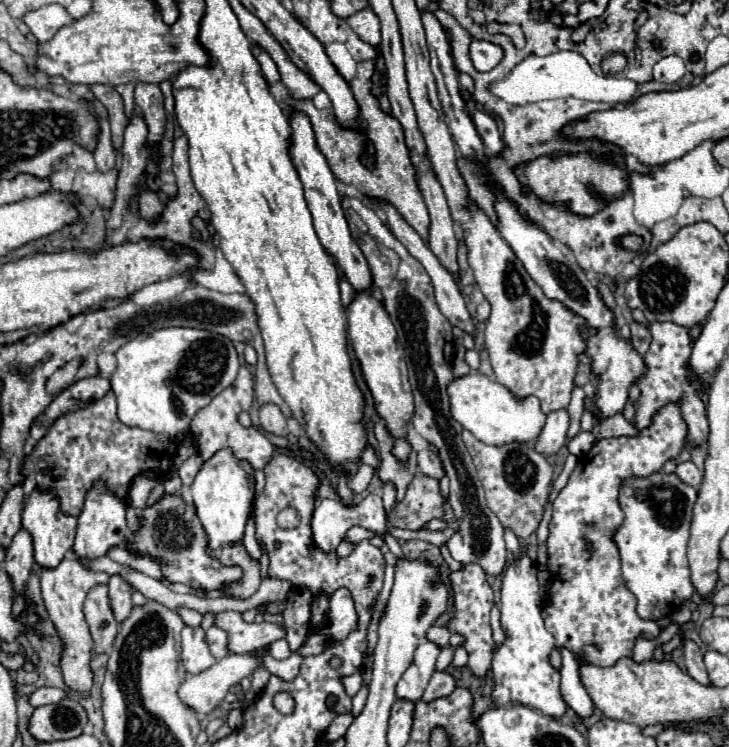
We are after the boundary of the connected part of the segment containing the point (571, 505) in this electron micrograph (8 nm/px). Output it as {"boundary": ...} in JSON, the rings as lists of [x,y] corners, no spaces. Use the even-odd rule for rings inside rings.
{"boundary":[[[668,404],[640,436],[600,440],[586,454],[586,460],[584,456],[578,460],[566,488],[554,500],[548,536],[548,566],[554,582],[552,598],[550,604],[544,604],[542,618],[548,632],[556,638],[556,646],[566,646],[576,656],[586,656],[592,664],[612,666],[618,658],[632,654],[636,638],[652,640],[660,634],[656,622],[642,620],[636,614],[636,598],[622,580],[618,548],[612,534],[624,520],[618,504],[620,484],[632,476],[658,472],[666,460],[682,452],[684,438],[686,424],[680,416],[680,408],[678,404]],[[588,540],[594,552],[588,552]]]}

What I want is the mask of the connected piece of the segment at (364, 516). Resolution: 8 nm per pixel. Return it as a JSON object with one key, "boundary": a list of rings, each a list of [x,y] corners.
{"boundary":[[[368,494],[366,498],[362,498],[358,504],[344,504],[340,498],[334,500],[322,500],[318,502],[316,510],[314,510],[314,518],[312,518],[312,534],[314,534],[314,542],[318,548],[330,552],[334,550],[346,536],[346,532],[354,526],[362,526],[368,528],[372,532],[384,534],[386,532],[386,512],[382,508],[382,498],[376,494]]]}

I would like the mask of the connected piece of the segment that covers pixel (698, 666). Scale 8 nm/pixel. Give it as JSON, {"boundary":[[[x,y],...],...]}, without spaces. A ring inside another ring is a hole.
{"boundary":[[[686,640],[686,642],[684,642],[684,662],[686,662],[688,674],[690,674],[698,684],[712,686],[712,682],[708,680],[708,672],[706,672],[706,668],[704,668],[702,652],[700,652],[700,648],[698,648],[692,640]]]}

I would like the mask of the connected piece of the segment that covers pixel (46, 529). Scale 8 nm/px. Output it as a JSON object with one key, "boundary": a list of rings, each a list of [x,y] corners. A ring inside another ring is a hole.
{"boundary":[[[38,490],[32,492],[28,506],[22,512],[22,528],[32,536],[34,560],[40,568],[56,568],[60,564],[60,560],[64,560],[66,552],[72,550],[72,544],[76,538],[76,518],[64,516],[60,512],[58,500],[48,494],[42,494]]]}

